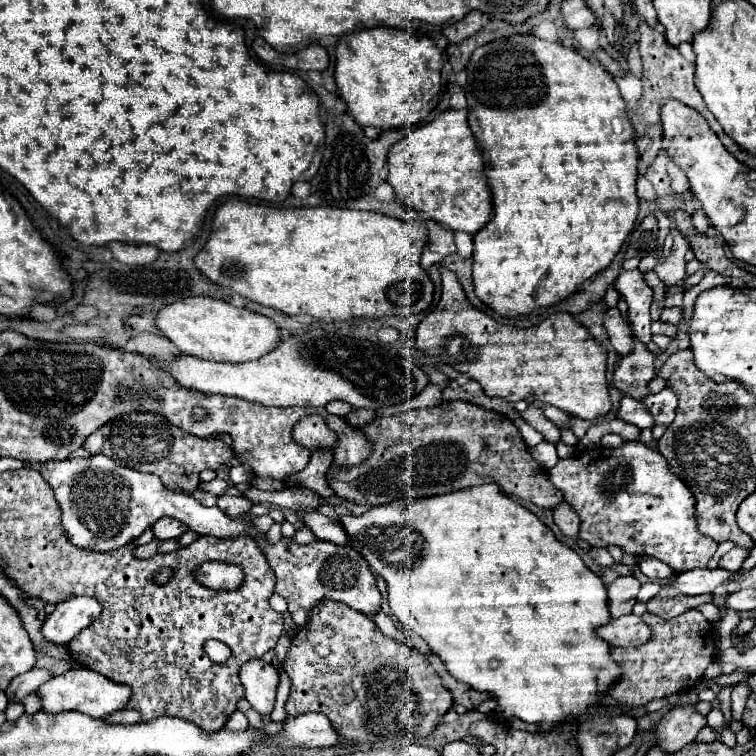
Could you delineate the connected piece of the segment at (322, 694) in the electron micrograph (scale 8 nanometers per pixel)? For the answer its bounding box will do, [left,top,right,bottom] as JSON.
[284,600,452,746]

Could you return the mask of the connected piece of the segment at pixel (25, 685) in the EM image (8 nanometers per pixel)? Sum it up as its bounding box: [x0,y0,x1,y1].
[6,668,54,702]

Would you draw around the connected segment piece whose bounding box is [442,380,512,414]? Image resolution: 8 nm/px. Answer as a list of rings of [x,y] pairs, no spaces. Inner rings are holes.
[[[470,380],[468,384],[464,386],[458,386],[458,388],[448,388],[446,392],[442,392],[444,400],[446,402],[452,402],[452,400],[464,400],[464,402],[470,402],[470,404],[476,404],[476,406],[482,406],[482,408],[488,408],[488,410],[496,410],[496,412],[502,412],[506,414],[508,408],[512,408],[512,404],[504,402],[504,400],[496,400],[496,398],[488,398],[480,386],[476,386],[474,380]]]

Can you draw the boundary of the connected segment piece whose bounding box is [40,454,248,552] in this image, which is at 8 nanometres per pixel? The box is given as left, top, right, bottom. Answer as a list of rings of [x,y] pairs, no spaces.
[[[100,454],[68,458],[62,462],[48,460],[40,466],[40,474],[54,490],[54,498],[62,510],[62,528],[68,540],[84,550],[110,552],[126,546],[164,516],[182,520],[196,534],[210,534],[216,538],[248,534],[246,520],[232,520],[216,506],[206,508],[190,494],[176,496],[174,492],[168,492],[164,484],[160,484],[160,478],[156,474],[116,466],[110,458]]]

